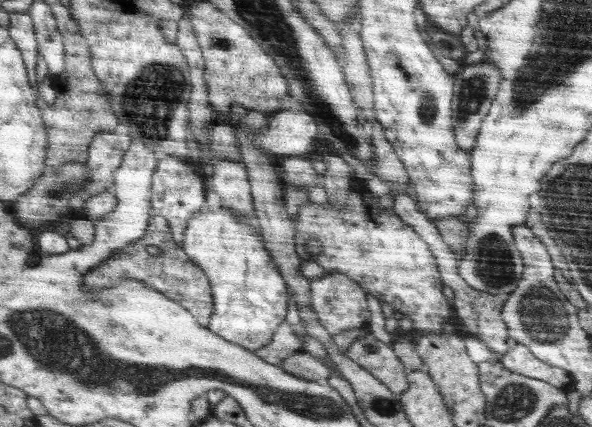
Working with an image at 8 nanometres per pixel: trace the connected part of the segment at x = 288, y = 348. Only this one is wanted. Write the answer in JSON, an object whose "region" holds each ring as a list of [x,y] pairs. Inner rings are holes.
{"region":[[[282,322],[282,329],[277,329],[278,337],[274,337],[264,348],[260,348],[255,353],[258,357],[265,359],[272,365],[281,365],[283,361],[294,355],[295,353],[305,351],[302,348],[302,342],[298,339],[298,335],[294,333],[288,322]]]}

